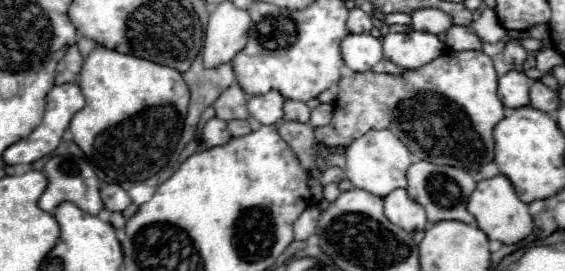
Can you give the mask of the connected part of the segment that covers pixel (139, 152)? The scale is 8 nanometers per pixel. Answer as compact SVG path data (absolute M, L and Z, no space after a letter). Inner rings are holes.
M97 44L85 58L79 88L87 104L73 116L69 130L95 168L123 184L147 180L169 162L181 138L189 104L189 88L175 68Z

